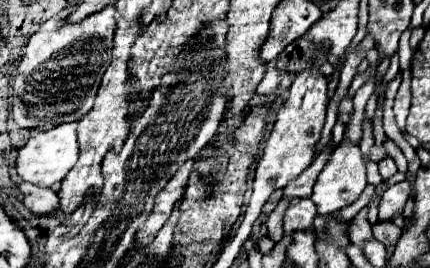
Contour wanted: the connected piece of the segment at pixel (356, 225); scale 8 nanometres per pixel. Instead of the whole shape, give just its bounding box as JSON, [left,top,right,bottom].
[348,205,374,247]

